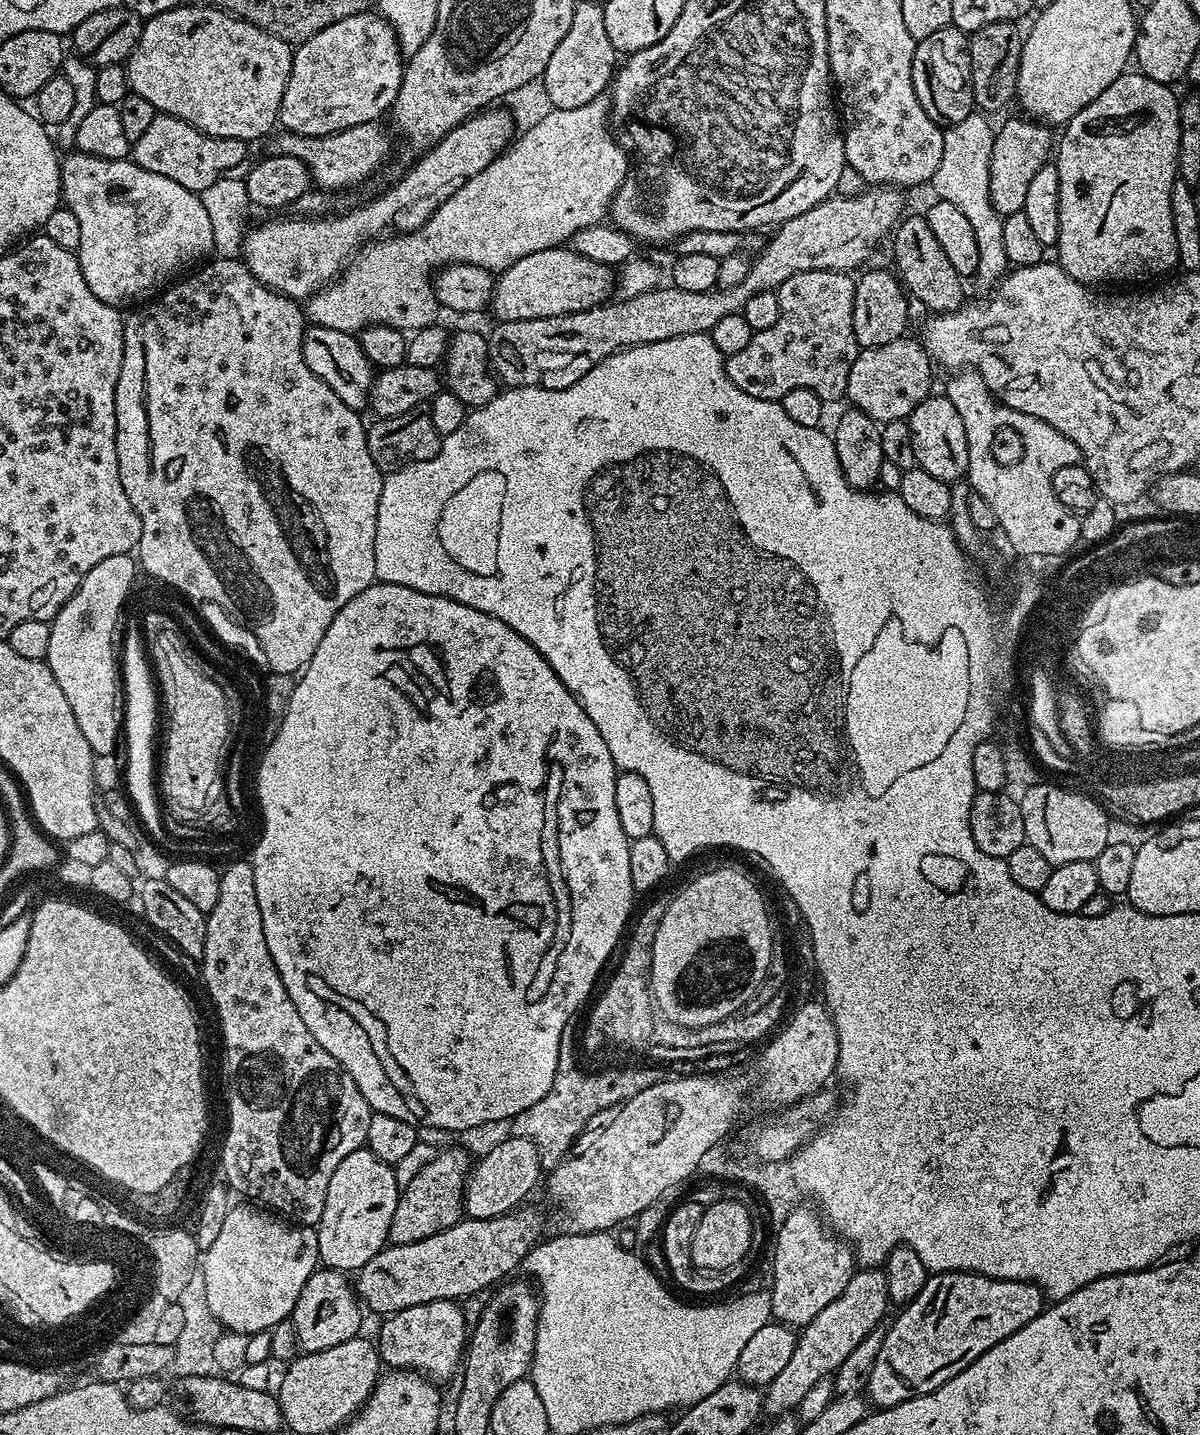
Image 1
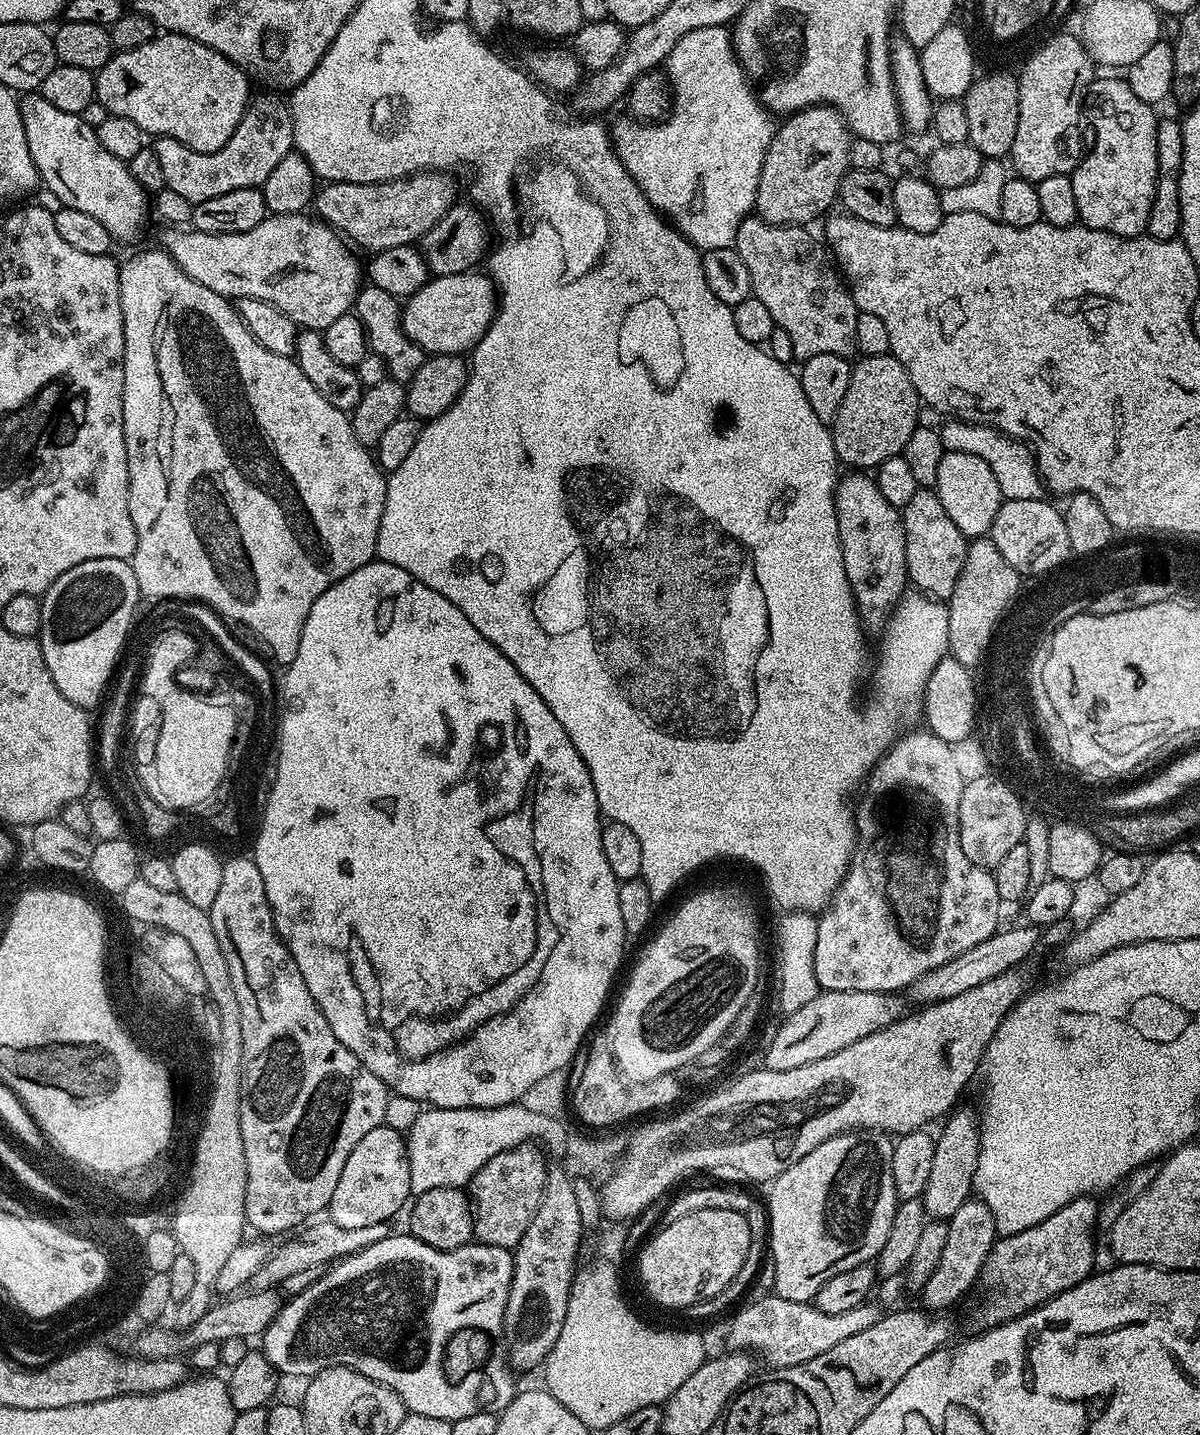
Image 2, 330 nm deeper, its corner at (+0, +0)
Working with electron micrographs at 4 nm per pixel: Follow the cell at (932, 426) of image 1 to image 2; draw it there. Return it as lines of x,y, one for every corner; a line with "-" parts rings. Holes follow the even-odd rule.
945,452
942,463
938,465
934,490
938,498
942,498
946,514
950,514
954,526
958,526
964,536
987,537
991,533
994,514
998,514
1002,503
1002,490
998,486
998,478
994,478
990,466
986,466
982,458
974,458
974,454

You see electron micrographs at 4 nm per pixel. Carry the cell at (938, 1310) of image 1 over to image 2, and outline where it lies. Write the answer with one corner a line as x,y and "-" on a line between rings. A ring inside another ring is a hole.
1095,1195
1079,1196
1074,1198
1074,1202
1062,1206
1062,1210
1050,1214
1050,1218
1013,1236
1001,1235
993,1244
980,1270
979,1283
985,1284
988,1289
984,1292
984,1301
972,1312
973,1318
976,1319
975,1327
980,1330
993,1328
996,1324
1004,1324
1008,1320
1018,1318
1034,1310
1039,1304
1045,1304
1050,1298
1078,1286
1078,1282
1093,1275
1092,1263
1096,1260
1096,1248
1092,1245
1092,1227
1097,1227
1099,1214
1100,1204

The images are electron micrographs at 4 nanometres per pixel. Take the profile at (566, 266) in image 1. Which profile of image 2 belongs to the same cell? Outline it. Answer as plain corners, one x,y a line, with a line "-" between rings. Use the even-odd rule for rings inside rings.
480,270
432,276
403,301
400,321
406,335
425,353
458,356
471,353
496,317
498,293
492,277

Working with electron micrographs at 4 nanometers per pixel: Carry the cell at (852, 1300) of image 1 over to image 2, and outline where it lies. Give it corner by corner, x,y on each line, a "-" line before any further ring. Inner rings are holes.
956,1110
943,1121
944,1129
935,1137
934,1163
930,1169
930,1178
926,1182
922,1201
924,1215
928,1220
945,1222
973,1195
974,1170
978,1166
980,1153
980,1133
975,1115

